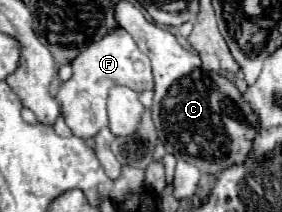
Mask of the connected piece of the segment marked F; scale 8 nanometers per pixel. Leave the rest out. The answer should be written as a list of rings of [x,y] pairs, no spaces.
[[[115,28],[111,34],[93,42],[83,50],[73,62],[73,76],[61,84],[57,100],[63,110],[63,118],[71,132],[79,138],[95,136],[103,126],[109,126],[107,120],[107,94],[111,86],[131,86],[135,92],[145,92],[153,88],[151,60],[139,50],[135,40],[123,30]]]

